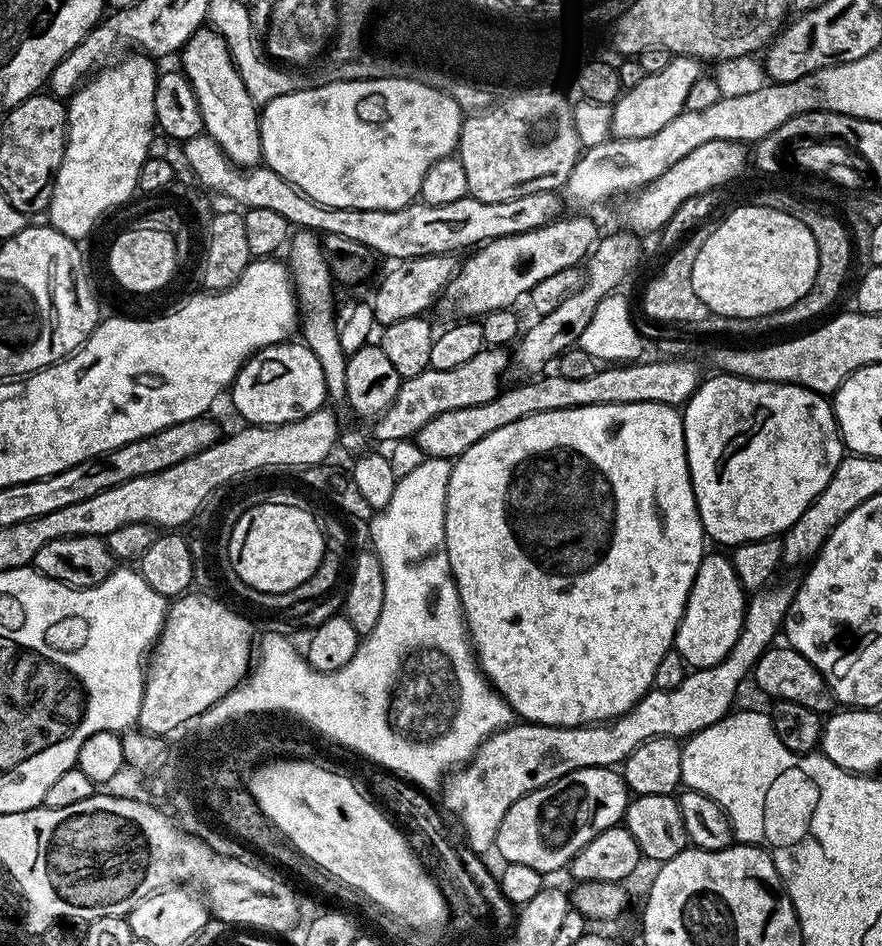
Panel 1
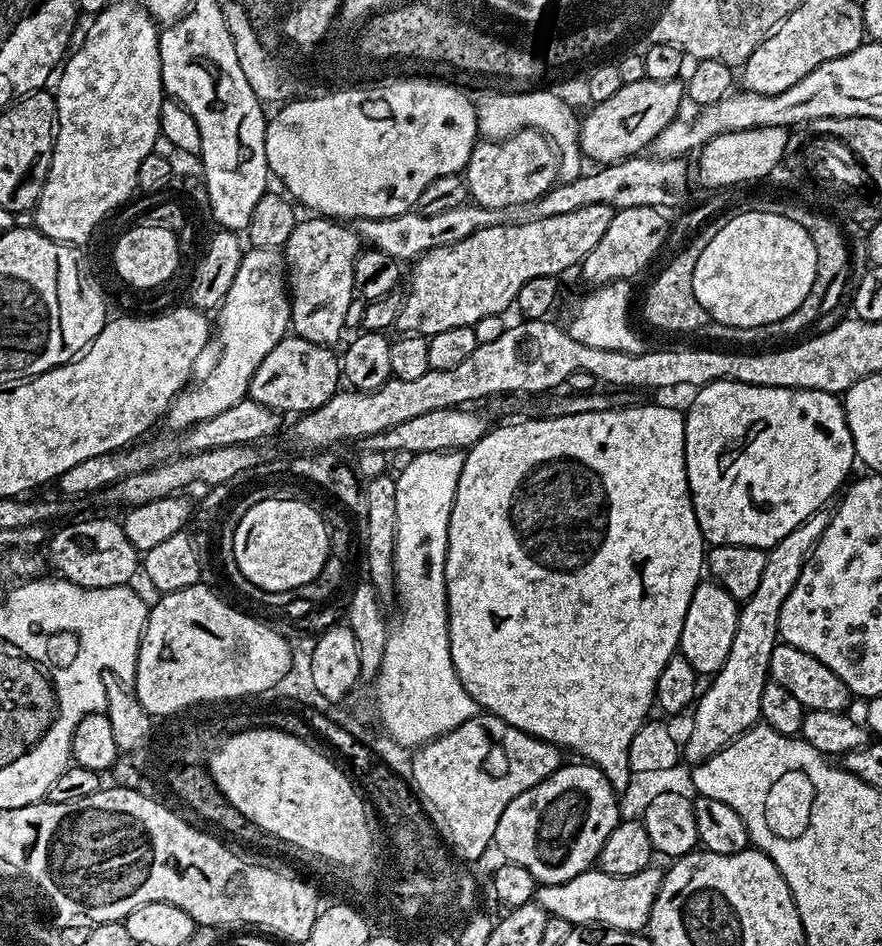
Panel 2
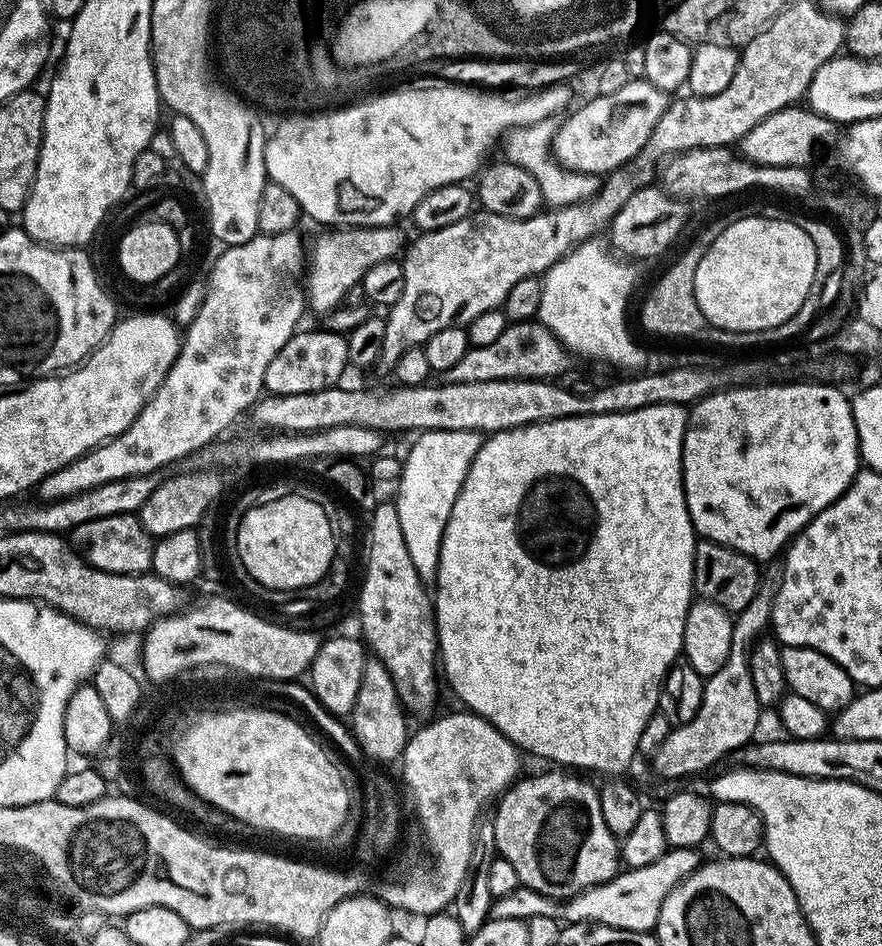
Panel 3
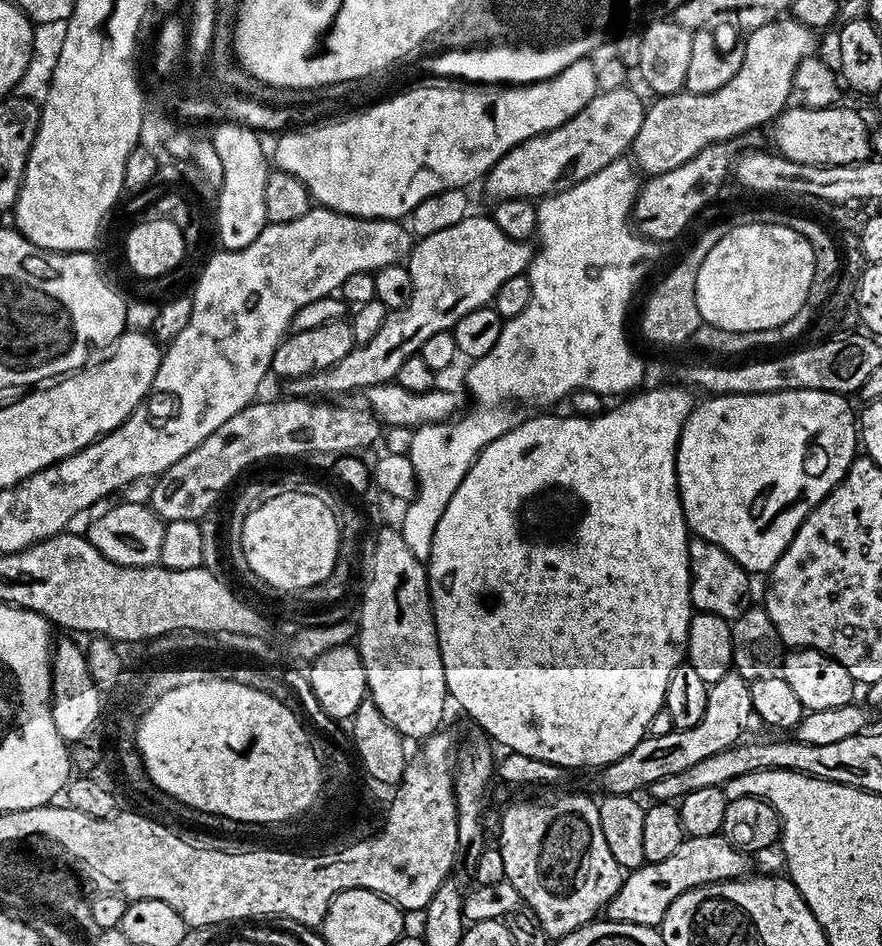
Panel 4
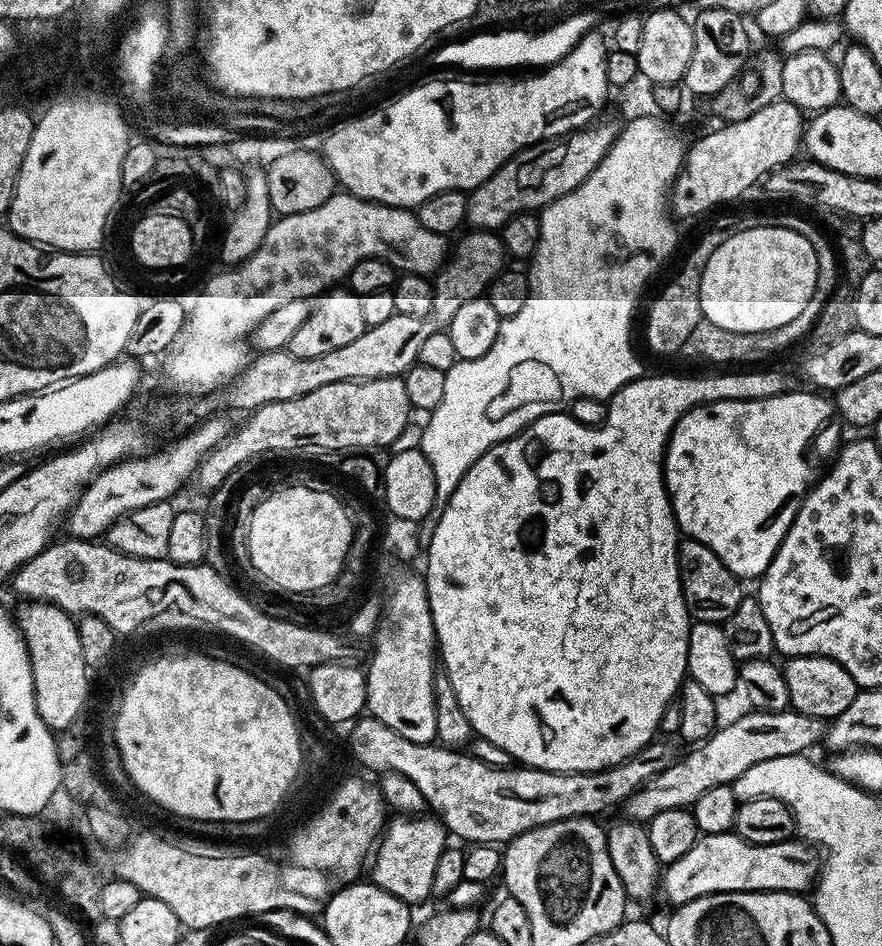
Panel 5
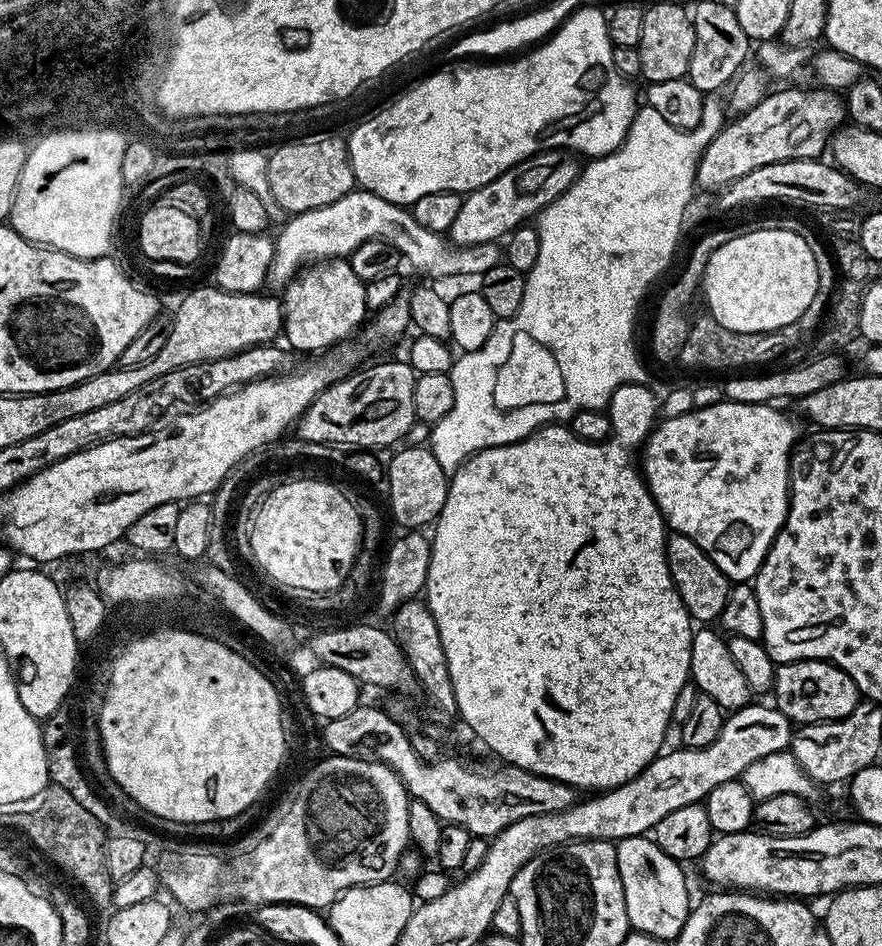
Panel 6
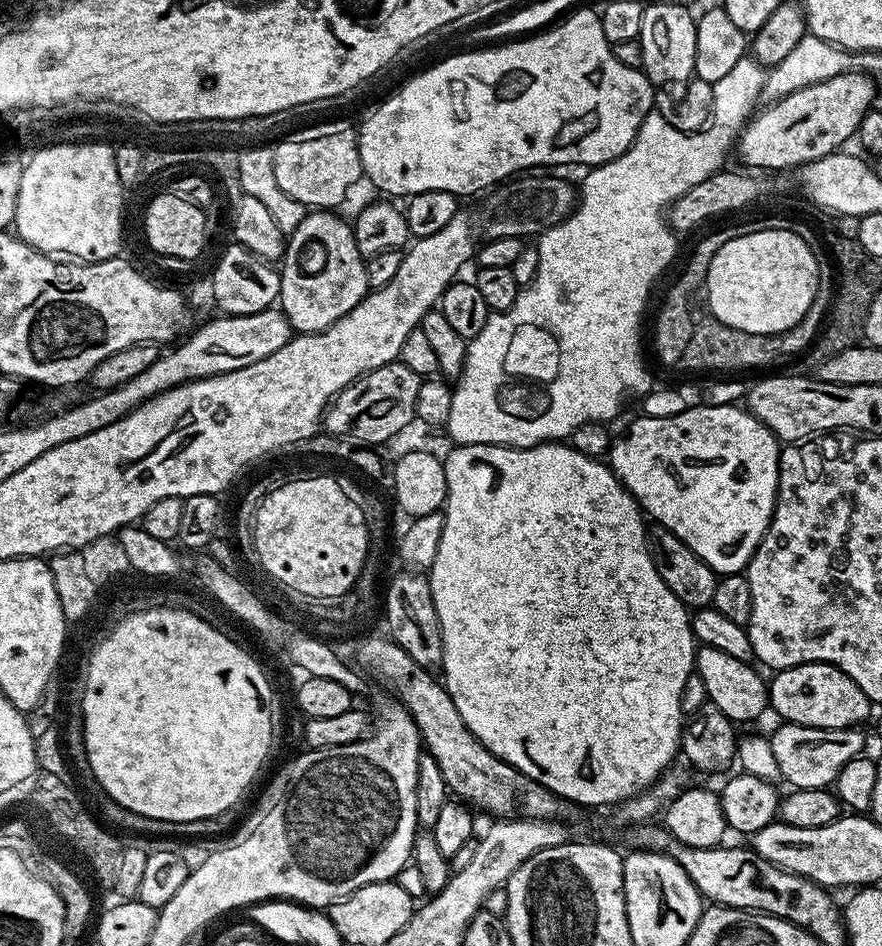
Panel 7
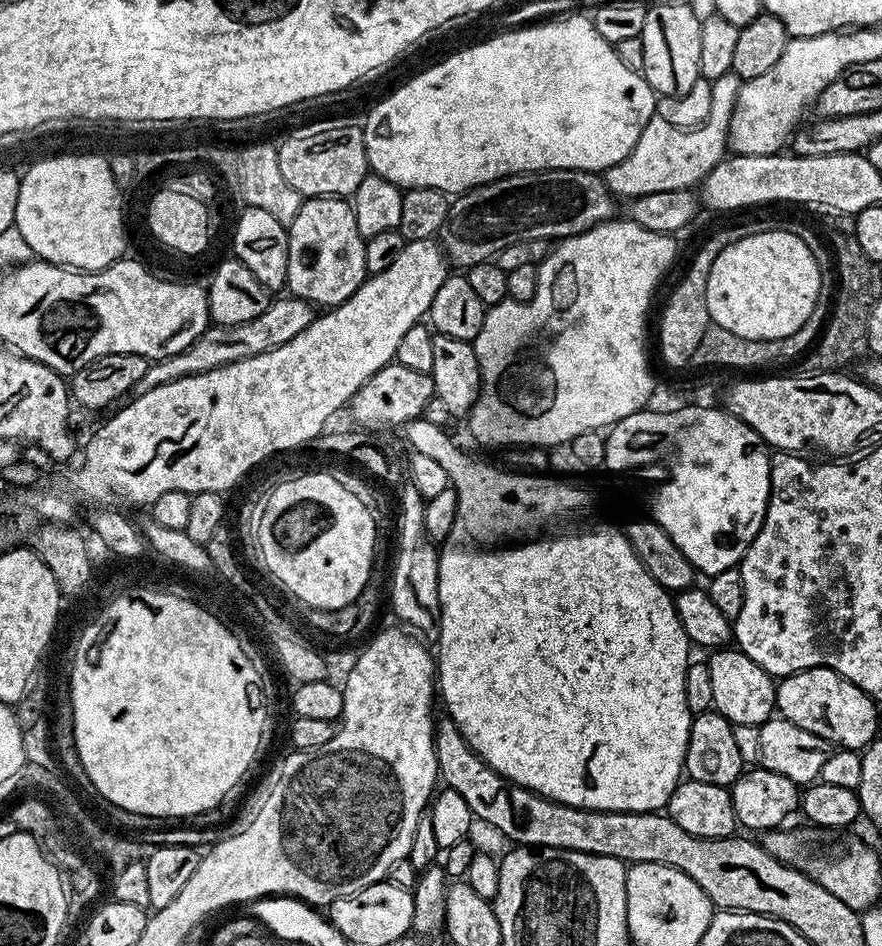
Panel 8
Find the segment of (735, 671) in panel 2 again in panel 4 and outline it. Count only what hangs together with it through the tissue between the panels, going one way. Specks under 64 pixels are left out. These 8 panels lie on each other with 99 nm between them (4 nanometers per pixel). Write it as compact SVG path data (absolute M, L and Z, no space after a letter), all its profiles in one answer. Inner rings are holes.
M727 672L718 682L710 685L706 698L706 714L702 714L702 722L693 728L678 728L670 734L661 736L647 735L622 758L603 765L595 773L596 784L604 796L630 796L639 793L639 788L648 790L652 783L679 774L702 759L710 758L722 750L733 747L741 739L748 719L754 713L750 702L749 681L744 680L736 672Z

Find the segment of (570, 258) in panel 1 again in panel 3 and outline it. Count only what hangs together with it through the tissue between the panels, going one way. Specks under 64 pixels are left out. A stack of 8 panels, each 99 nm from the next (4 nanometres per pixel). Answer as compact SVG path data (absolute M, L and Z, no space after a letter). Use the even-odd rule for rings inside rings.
M624 170L611 173L601 183L599 192L590 200L579 200L577 204L567 204L565 208L541 210L525 220L480 210L462 218L462 222L454 222L454 226L442 226L442 230L417 235L417 240L413 239L407 245L402 256L405 286L401 297L386 312L386 339L382 341L379 367L392 370L408 350L423 346L430 334L438 334L438 330L446 330L454 323L467 326L487 311L499 309L506 294L510 294L510 289L520 279L539 277L573 248L583 244L585 240L599 237L600 231L603 228L605 231L611 225L618 210L622 210L622 206L626 206L626 202L632 197L634 183L626 173Z

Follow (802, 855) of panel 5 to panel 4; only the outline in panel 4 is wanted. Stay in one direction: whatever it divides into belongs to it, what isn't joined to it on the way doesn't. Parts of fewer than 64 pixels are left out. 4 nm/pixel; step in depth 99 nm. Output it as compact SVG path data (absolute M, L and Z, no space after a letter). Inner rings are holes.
M723 835L688 836L670 858L663 862L647 862L631 869L620 883L618 894L609 902L606 909L607 919L621 920L631 924L641 924L647 928L656 928L664 921L666 910L682 894L698 886L717 884L719 880L739 880L749 875L749 857L725 840Z

